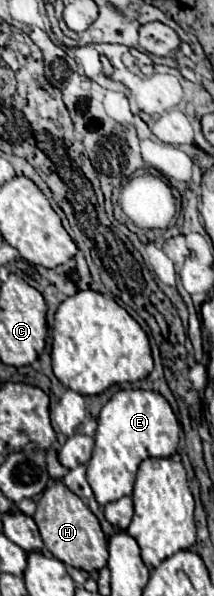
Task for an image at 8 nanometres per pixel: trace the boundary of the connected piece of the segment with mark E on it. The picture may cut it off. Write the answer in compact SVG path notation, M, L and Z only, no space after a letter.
M120 389L102 407L94 435L94 453L88 461L88 483L100 505L132 495L132 485L142 459L170 457L176 453L180 423L170 403L156 391Z

